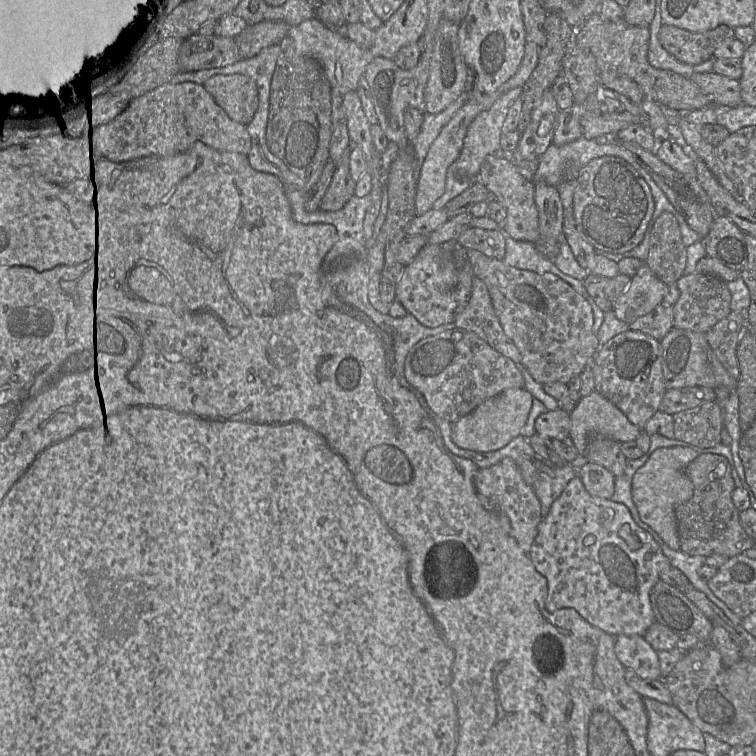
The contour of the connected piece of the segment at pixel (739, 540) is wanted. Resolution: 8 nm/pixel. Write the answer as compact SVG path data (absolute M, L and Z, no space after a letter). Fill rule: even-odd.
M699 454L686 468L693 483L693 496L675 510L680 550L692 556L720 554L733 557L753 548L754 540L740 524L739 511L732 501L736 489L729 463L723 455Z

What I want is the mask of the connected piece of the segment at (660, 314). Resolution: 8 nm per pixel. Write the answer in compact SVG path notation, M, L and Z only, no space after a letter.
M661 303L630 323L629 329L640 331L660 341L673 328L673 322L673 306Z

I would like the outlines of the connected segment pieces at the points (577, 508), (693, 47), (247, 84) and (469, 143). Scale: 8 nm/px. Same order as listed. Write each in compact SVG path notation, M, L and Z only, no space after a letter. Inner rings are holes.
M579 476L569 481L540 522L529 557L535 569L547 579L545 605L549 612L574 608L587 622L613 636L644 636L656 621L650 603L650 591L660 580L661 571L671 565L654 538L635 523L626 505L592 497Z
M662 24L659 42L679 62L698 65L714 55L714 51L726 40L735 38L734 28L721 24L706 32L688 30Z
M242 74L215 75L203 85L231 120L249 125L259 106L256 83Z
M522 87L509 90L498 98L489 109L481 112L474 118L467 129L459 157L447 170L445 192L433 203L432 209L444 208L451 199L468 189L474 182L478 181L481 164L487 155L502 153L500 148L501 128L509 108L521 94Z

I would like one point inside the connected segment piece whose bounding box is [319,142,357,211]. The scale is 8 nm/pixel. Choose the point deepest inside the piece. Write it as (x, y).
(341, 189)

